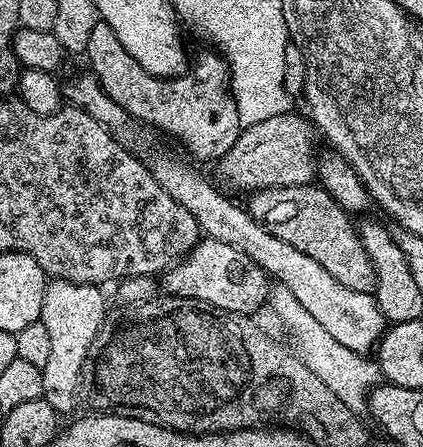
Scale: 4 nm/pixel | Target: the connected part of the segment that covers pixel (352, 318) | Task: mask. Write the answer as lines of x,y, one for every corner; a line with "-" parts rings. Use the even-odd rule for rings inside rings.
83,72
76,75
70,83
62,86
62,96
69,105
71,102
78,112
92,116
92,120
99,122
125,150
136,151
137,157
143,159
152,172
156,184
160,184
160,188
164,188
164,192
168,192
168,196
172,196
176,204
192,212
199,231
205,237
220,240
220,244
232,244
232,248
240,248
244,256
251,258
257,266
261,266
275,281
282,282
304,306
305,311
337,343
344,344
344,347
350,348
352,352
366,356
382,341
382,335
386,333
388,323
380,312
378,301
373,294
356,292
340,284
340,280
334,279
327,270
320,268
320,264
316,264
312,256
304,256
304,252
296,252
292,244
284,244
280,236
272,236
268,228
264,228
251,216
249,209
242,207
241,210
232,199
218,194
217,188
212,183
180,168
162,154
150,154
146,146
137,150
137,146
142,142
142,134
137,130
139,127
128,120
124,107
116,104
116,100
112,100
103,92
102,85
93,74

